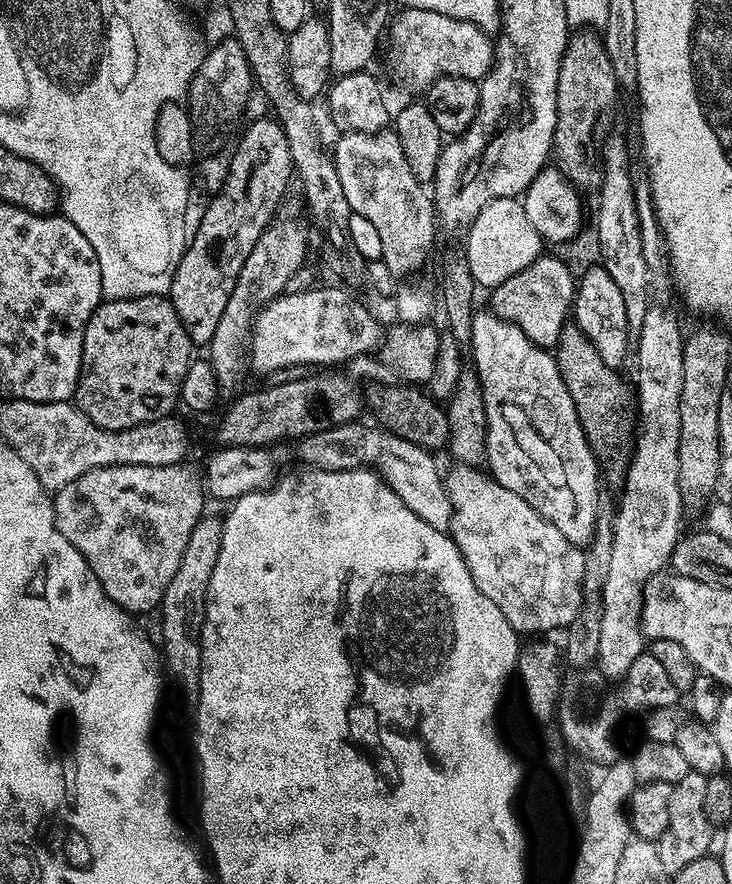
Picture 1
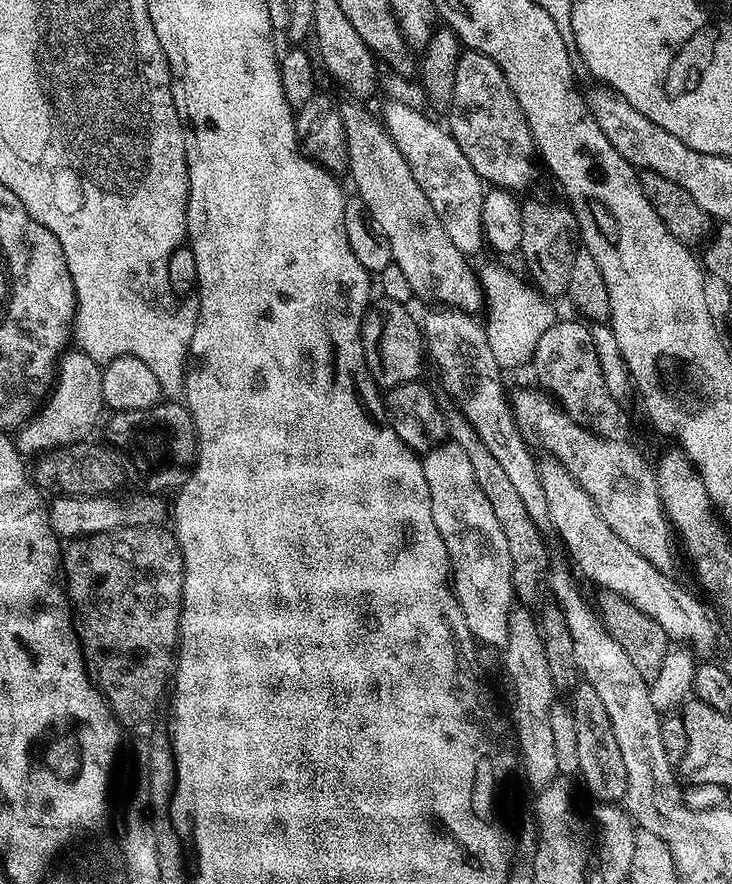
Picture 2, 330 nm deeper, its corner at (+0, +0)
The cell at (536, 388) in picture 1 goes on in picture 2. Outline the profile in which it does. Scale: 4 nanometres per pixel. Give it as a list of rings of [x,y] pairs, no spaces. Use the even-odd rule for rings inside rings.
[[[364,102],[339,105],[342,123],[348,139],[347,174],[352,175],[355,195],[366,202],[370,218],[386,234],[392,251],[392,262],[406,274],[413,293],[424,300],[436,300],[437,305],[458,308],[471,314],[479,313],[485,303],[484,291],[477,273],[468,264],[469,257],[450,242],[450,234],[442,226],[434,206],[422,194],[422,186],[410,174],[402,150],[390,138],[384,121],[367,108]]]

